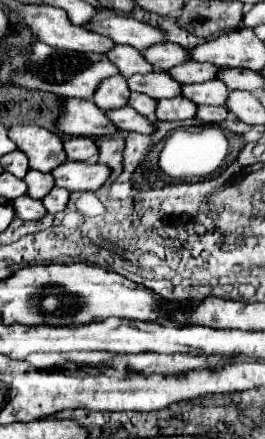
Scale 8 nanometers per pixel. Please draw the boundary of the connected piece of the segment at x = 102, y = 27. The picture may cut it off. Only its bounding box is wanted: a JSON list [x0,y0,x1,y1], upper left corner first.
[84,16,166,50]

